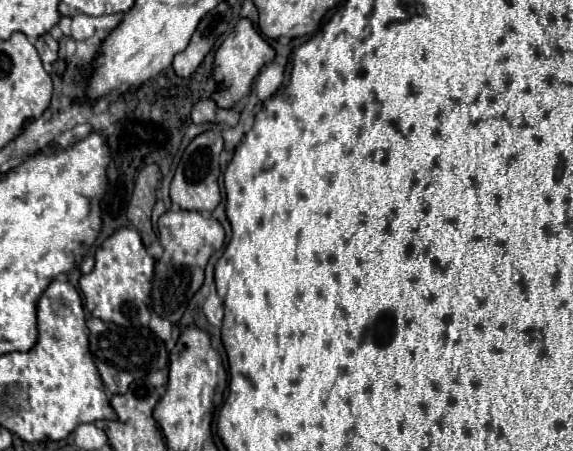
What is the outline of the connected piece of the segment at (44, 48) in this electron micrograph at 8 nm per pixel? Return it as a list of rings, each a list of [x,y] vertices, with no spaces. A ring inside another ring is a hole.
[[[47,33],[47,35],[41,35],[37,41],[35,41],[35,47],[37,47],[37,53],[43,61],[43,65],[49,69],[51,63],[57,59],[57,41]]]

